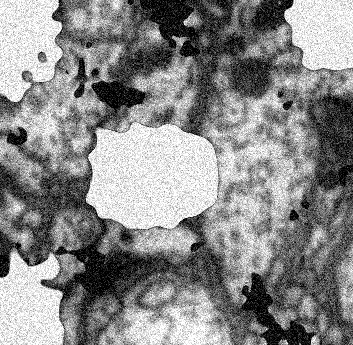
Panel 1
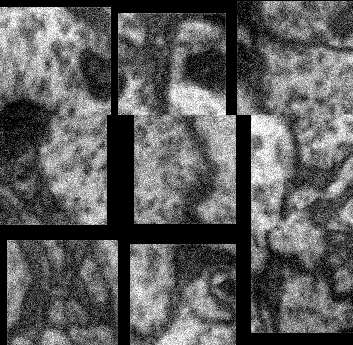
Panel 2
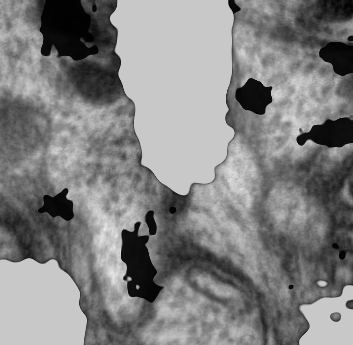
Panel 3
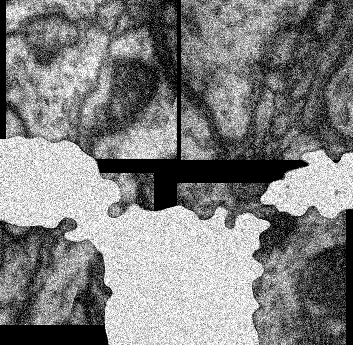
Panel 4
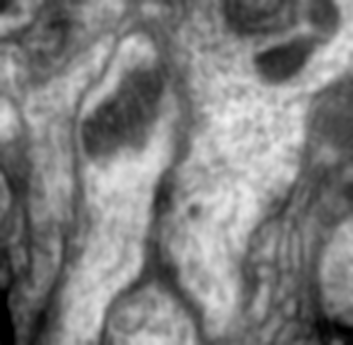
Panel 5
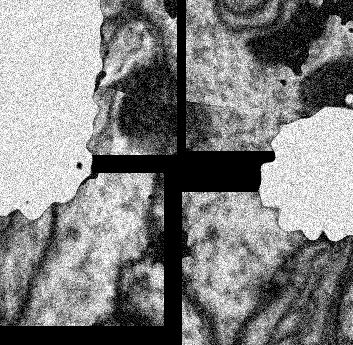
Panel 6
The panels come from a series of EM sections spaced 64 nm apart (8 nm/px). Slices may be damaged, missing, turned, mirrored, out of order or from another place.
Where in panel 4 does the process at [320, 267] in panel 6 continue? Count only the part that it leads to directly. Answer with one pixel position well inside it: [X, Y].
[263, 117]

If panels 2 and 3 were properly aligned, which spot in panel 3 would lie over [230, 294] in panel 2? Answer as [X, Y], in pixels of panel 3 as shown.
[231, 273]

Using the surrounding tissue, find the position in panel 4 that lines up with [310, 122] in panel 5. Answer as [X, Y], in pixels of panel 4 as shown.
[305, 288]

